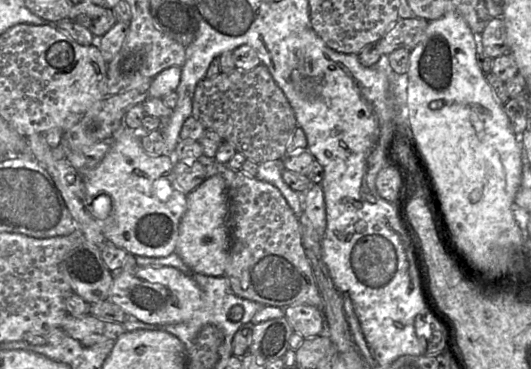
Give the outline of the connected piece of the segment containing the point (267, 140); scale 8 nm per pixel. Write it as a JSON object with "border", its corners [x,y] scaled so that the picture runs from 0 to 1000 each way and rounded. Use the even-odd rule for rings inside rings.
{"border":[[[490,171],[475,190],[441,184],[433,198],[412,198],[399,211],[373,222],[362,266],[362,314],[388,350],[401,352],[420,379],[435,388],[450,412],[482,444],[531,434],[539,420],[540,390],[559,344],[550,287],[535,249],[514,214],[505,184]]]}

